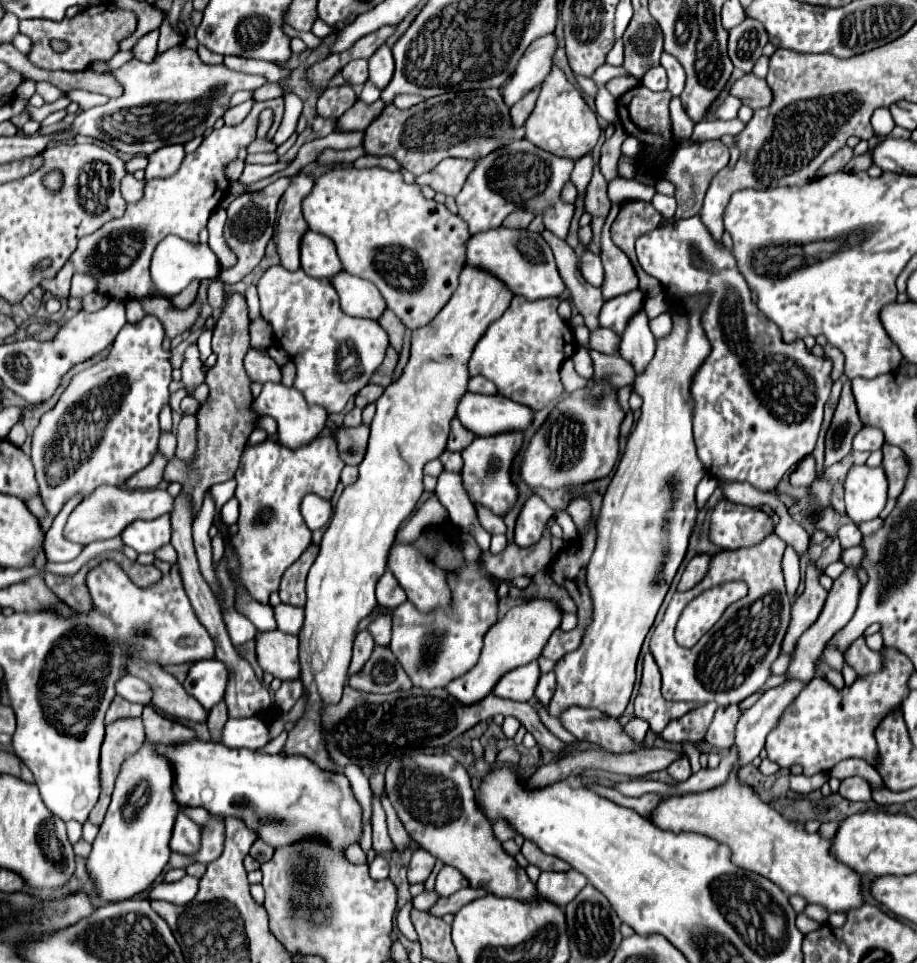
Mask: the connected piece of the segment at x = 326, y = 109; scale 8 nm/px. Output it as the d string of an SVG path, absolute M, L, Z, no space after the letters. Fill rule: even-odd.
M343 84L343 86L337 86L337 88L327 88L317 102L317 114L323 116L323 118L337 120L355 102L357 102L357 96L355 96L355 92L349 84Z

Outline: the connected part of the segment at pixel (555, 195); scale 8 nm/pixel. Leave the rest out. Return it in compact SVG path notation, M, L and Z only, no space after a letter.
M529 140L511 142L507 144L507 148L501 148L499 152L493 152L491 156L485 156L477 162L475 170L467 178L467 184L455 198L459 216L469 224L471 234L487 232L501 226L505 216L513 212L513 202L517 202L517 198L533 198L531 202L539 202L543 206L539 208L539 212L543 212L545 228L565 240L575 206L563 204L559 200L559 192L569 180L573 164L575 162L571 160L563 160L559 156L543 152L541 148L535 148Z

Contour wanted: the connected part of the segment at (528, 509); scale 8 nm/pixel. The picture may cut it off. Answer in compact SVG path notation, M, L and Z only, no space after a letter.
M533 494L533 496L525 502L525 506L523 506L523 510L521 510L519 518L517 518L515 544L521 546L521 548L533 546L533 544L541 538L543 528L545 528L547 520L549 520L553 514L555 514L553 508L549 508L549 504L547 504L541 496Z

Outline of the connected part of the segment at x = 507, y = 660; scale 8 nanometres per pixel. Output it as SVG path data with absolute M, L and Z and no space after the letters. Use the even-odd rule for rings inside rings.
M527 600L523 604L513 606L499 622L495 622L487 634L485 634L485 646L481 650L479 662L457 680L451 680L445 690L463 706L471 706L481 702L485 696L489 696L495 688L495 684L511 670L525 666L539 658L543 646L547 644L549 636L555 628L559 628L561 622L561 610L555 602L549 600Z

